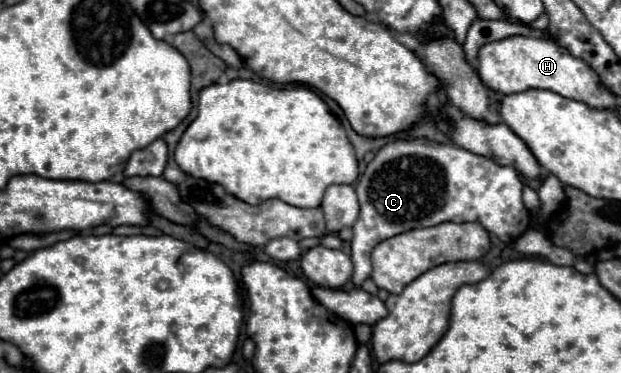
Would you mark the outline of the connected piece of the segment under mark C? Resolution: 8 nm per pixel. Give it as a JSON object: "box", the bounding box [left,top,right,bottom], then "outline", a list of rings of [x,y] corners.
{"box":[351,139,531,287],"outline":[[[395,139],[379,149],[373,161],[367,165],[365,173],[357,179],[355,191],[361,203],[361,215],[353,225],[353,239],[351,239],[351,259],[355,265],[353,283],[361,287],[365,279],[371,275],[371,251],[383,239],[399,235],[403,231],[415,227],[431,227],[445,221],[465,223],[477,221],[489,233],[497,235],[501,241],[515,241],[531,227],[531,213],[525,209],[521,201],[523,183],[519,173],[513,167],[505,167],[487,159],[483,155],[473,155],[467,149],[447,143],[435,143],[429,139]]]}

